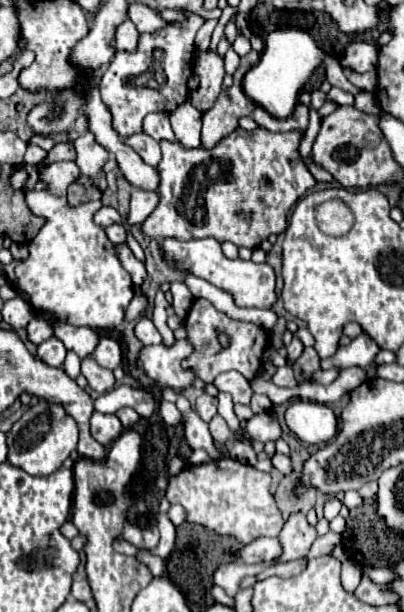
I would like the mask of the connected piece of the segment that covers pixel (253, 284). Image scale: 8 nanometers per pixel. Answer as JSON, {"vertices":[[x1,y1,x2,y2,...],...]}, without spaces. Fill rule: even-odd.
{"vertices":[[163,239,163,251,167,261,175,269,187,269,195,277,201,277,209,281,215,287,221,287,223,291,231,293,235,303,239,307,261,307,269,309,277,301,275,293,275,269,267,263,253,263,253,261,243,261,243,259,227,259,221,251,221,243,215,239,197,239,197,241,177,241,177,239]]}

